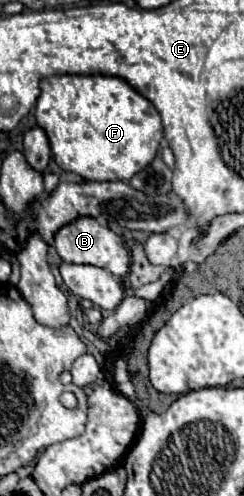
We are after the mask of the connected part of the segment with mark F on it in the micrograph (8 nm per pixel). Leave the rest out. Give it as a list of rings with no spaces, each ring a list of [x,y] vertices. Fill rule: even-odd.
[[[55,75],[43,79],[39,89],[41,95],[35,105],[35,121],[47,133],[53,159],[63,171],[77,173],[87,181],[129,181],[157,155],[157,147],[163,139],[161,117],[127,81],[105,75]]]

